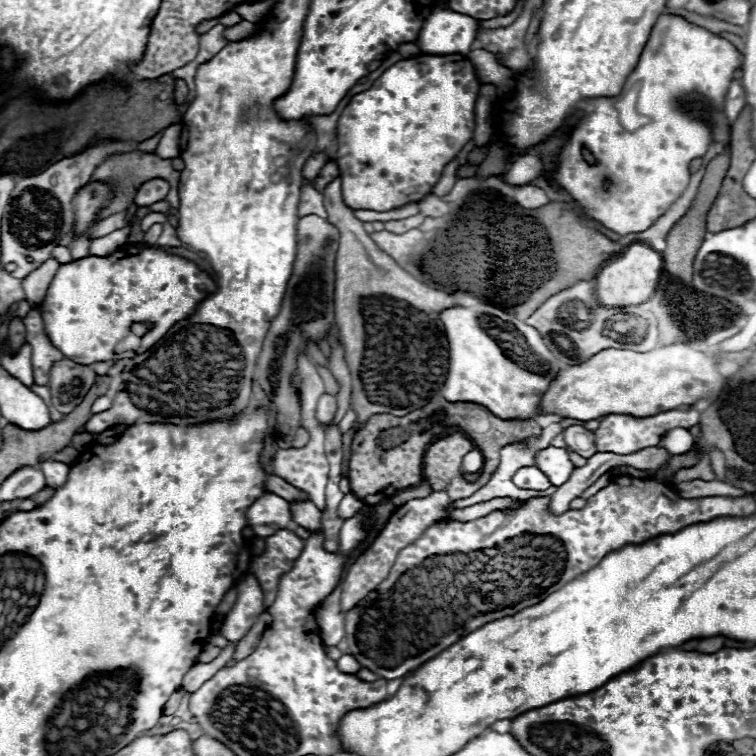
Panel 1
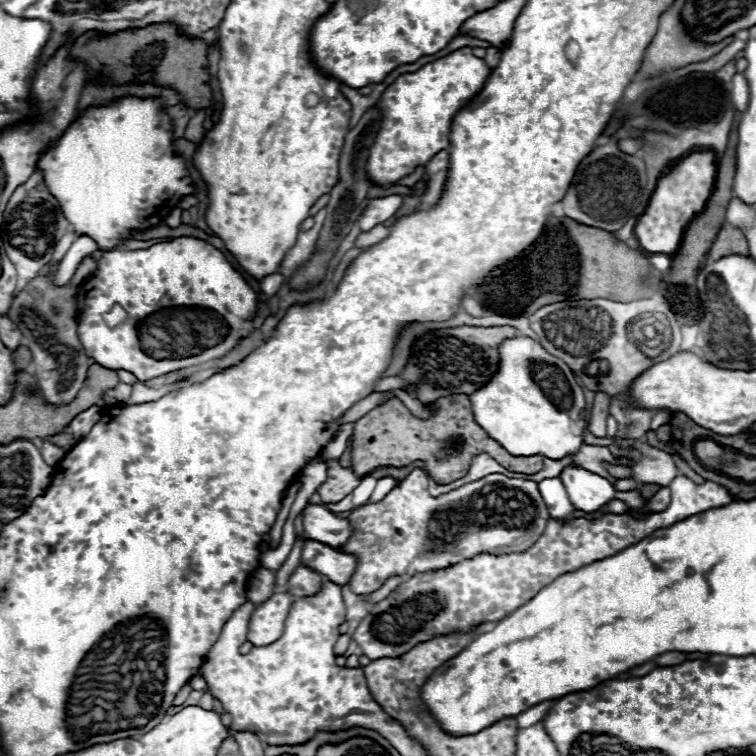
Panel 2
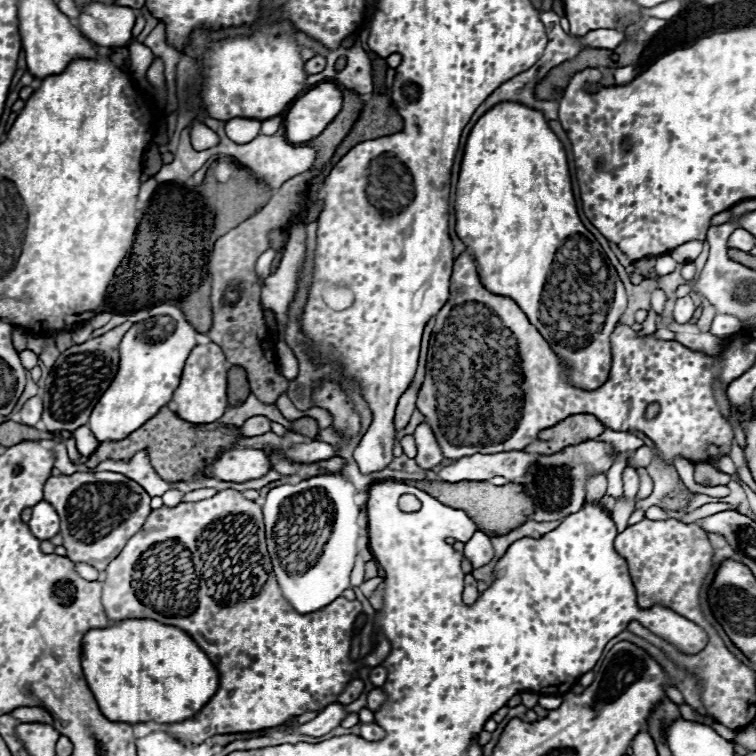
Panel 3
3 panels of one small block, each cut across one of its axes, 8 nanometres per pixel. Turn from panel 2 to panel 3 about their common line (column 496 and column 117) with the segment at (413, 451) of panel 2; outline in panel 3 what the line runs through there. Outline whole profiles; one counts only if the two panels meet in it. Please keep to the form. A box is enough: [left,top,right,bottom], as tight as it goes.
[86,408,238,482]

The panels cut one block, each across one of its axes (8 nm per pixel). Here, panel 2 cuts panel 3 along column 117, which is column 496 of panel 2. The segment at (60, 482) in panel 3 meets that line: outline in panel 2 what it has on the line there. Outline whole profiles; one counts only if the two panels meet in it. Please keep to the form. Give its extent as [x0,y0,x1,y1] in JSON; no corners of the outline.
[344,468,548,594]

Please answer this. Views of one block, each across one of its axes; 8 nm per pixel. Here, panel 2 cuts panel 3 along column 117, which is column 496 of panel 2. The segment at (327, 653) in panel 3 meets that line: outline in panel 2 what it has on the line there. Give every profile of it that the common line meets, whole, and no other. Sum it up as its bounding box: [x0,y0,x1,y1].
[352,476,734,660]

